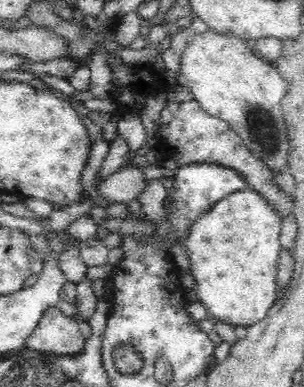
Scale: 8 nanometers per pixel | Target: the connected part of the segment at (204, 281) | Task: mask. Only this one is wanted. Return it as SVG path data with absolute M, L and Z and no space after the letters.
M255 189L239 190L214 202L188 227L185 235L189 273L195 279L191 298L201 302L206 311L220 322L243 331L267 317L271 306L280 295L277 281L277 257L283 245L279 243L281 216L268 198Z

